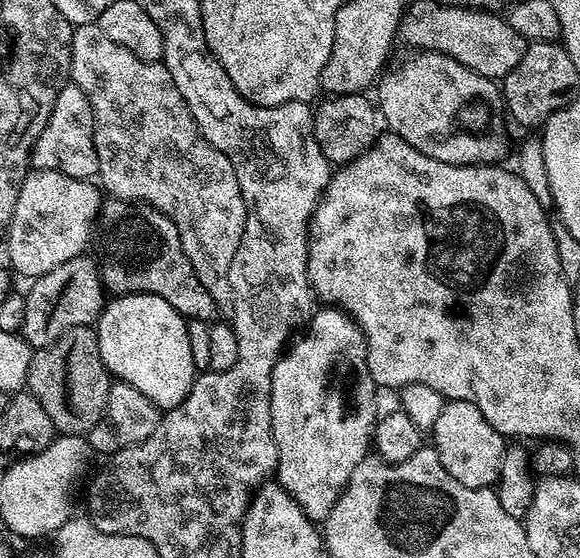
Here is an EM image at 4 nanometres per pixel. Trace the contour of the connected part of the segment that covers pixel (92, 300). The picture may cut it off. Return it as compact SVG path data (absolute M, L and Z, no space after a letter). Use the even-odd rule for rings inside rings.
M79 255L60 264L54 270L37 277L31 281L29 292L25 293L25 312L22 321L20 334L33 349L42 349L50 346L62 334L71 330L73 327L93 325L102 312L102 307L106 303L106 290L101 283L97 267L91 266Z

